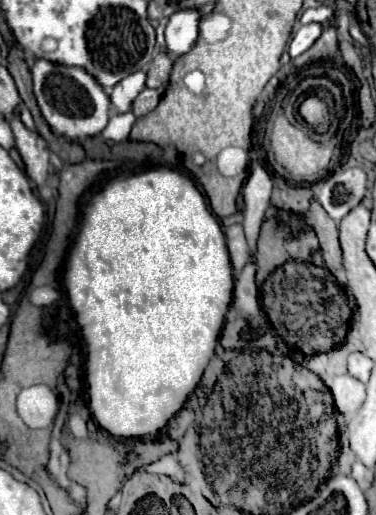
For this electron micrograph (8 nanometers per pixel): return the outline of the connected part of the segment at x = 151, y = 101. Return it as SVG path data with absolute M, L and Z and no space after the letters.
M143 88L141 94L135 98L133 102L133 114L139 118L139 116L145 116L149 114L161 100L161 92L159 90L153 90L153 88Z

